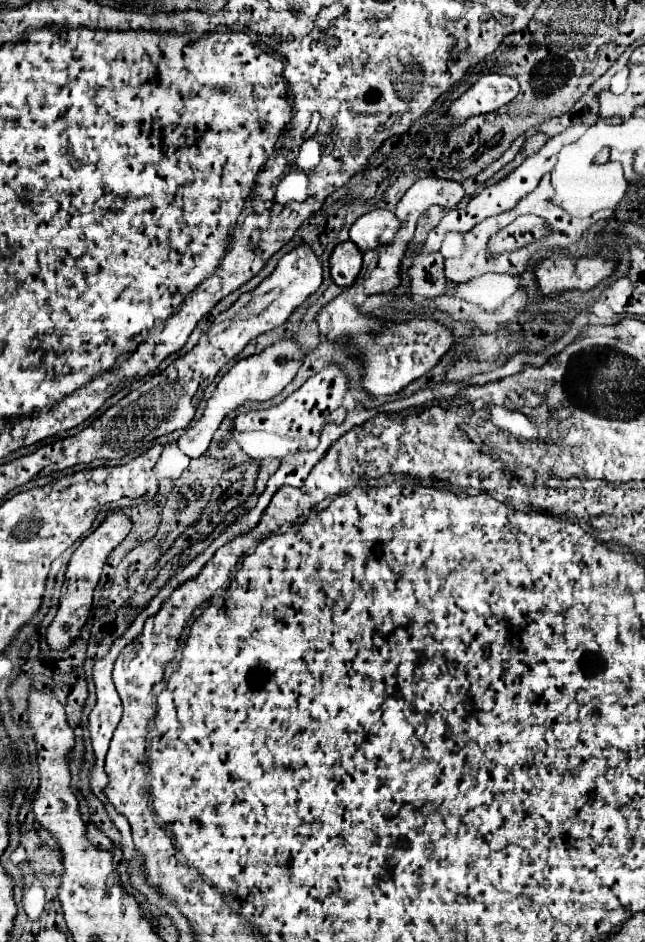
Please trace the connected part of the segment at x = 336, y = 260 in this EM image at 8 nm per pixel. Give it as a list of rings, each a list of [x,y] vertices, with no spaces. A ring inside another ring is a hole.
[[[350,240],[338,244],[330,256],[330,274],[340,288],[350,288],[362,268],[362,252]]]

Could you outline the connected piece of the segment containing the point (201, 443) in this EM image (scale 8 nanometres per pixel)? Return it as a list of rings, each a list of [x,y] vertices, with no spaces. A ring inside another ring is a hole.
[[[286,338],[286,340],[280,340],[278,344],[266,348],[264,352],[260,354],[254,354],[254,356],[248,356],[248,358],[242,358],[238,360],[226,374],[224,378],[218,382],[216,390],[212,392],[206,408],[204,408],[204,414],[200,416],[200,420],[196,420],[196,424],[192,428],[186,428],[184,434],[178,438],[178,448],[190,456],[190,458],[198,458],[206,452],[210,440],[212,440],[212,434],[216,432],[216,428],[220,426],[220,422],[236,408],[244,406],[246,402],[264,402],[264,400],[270,400],[274,398],[276,394],[280,394],[284,390],[284,386],[294,378],[294,370],[292,366],[294,364],[288,364],[288,352],[298,352],[298,346],[294,344],[294,340]]]

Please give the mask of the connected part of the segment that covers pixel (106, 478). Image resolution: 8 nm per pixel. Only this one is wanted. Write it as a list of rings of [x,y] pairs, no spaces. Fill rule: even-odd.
[[[154,444],[148,452],[144,452],[142,456],[134,458],[132,462],[124,464],[124,466],[106,466],[106,468],[94,468],[88,470],[88,478],[92,478],[92,482],[96,482],[96,486],[100,486],[100,494],[104,494],[104,502],[118,502],[120,498],[142,498],[142,496],[150,496],[150,500],[154,498],[154,494],[158,492],[158,480],[154,476],[154,466],[162,454],[162,444]]]

